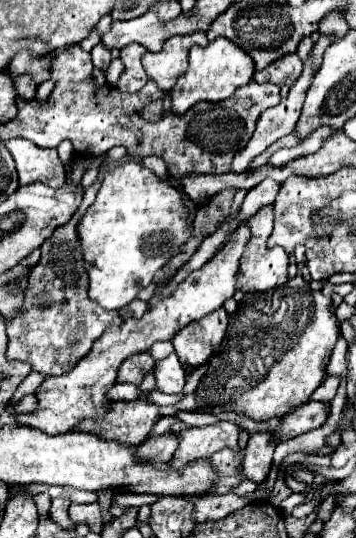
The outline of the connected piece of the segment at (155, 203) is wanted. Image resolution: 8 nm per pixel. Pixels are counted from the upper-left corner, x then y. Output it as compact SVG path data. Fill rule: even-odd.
M128 160L106 172L94 204L78 222L78 238L90 280L90 298L108 310L130 304L138 292L152 282L154 272L190 238L184 216L186 208L180 200L180 192L138 160Z

